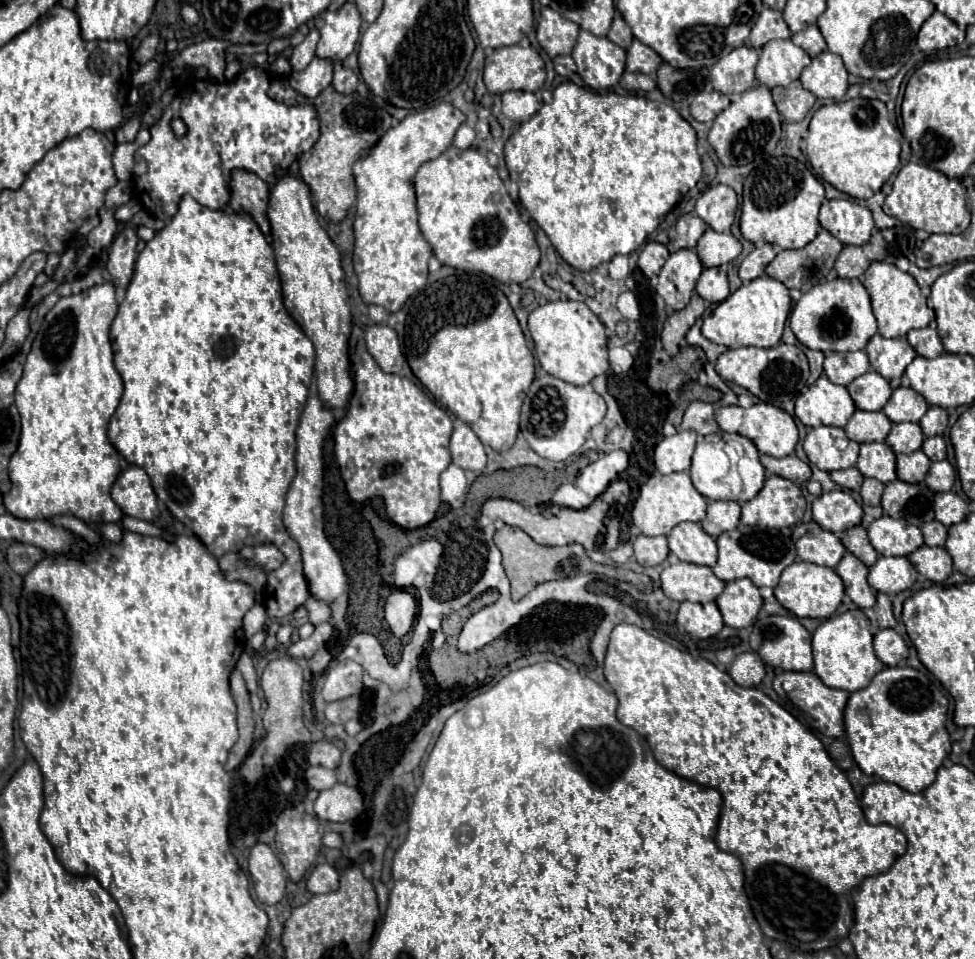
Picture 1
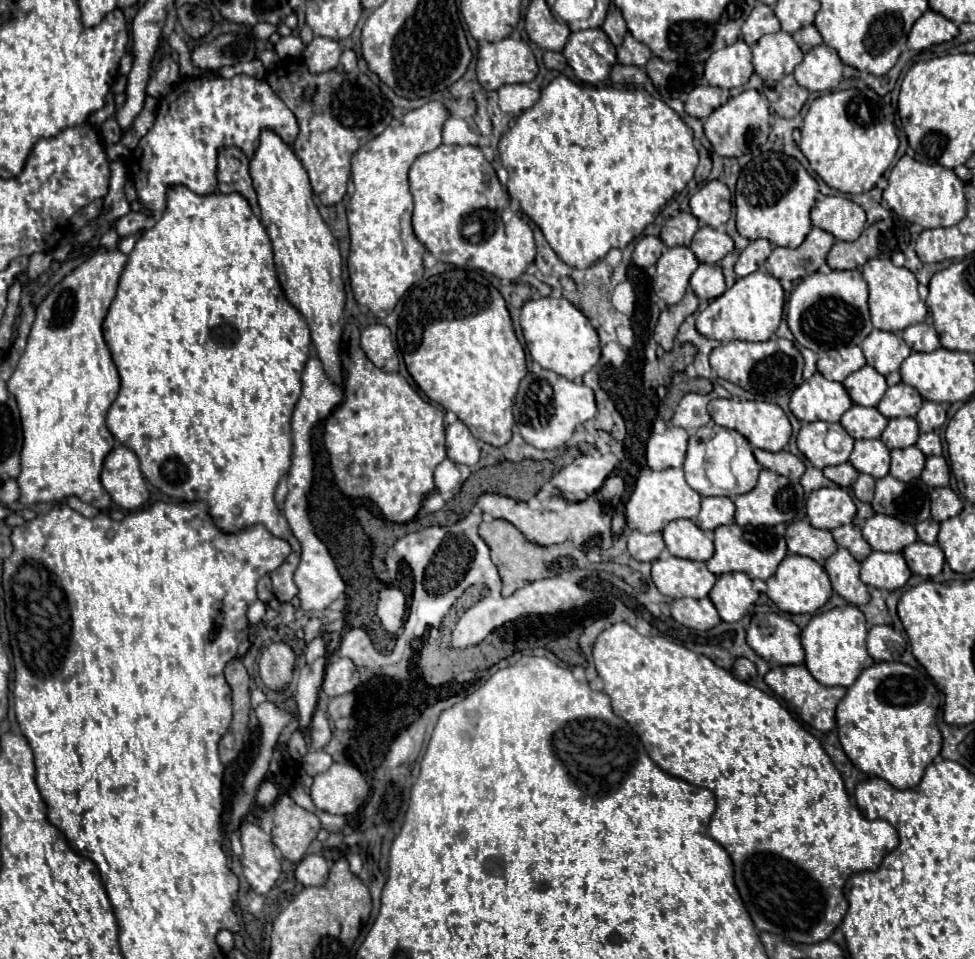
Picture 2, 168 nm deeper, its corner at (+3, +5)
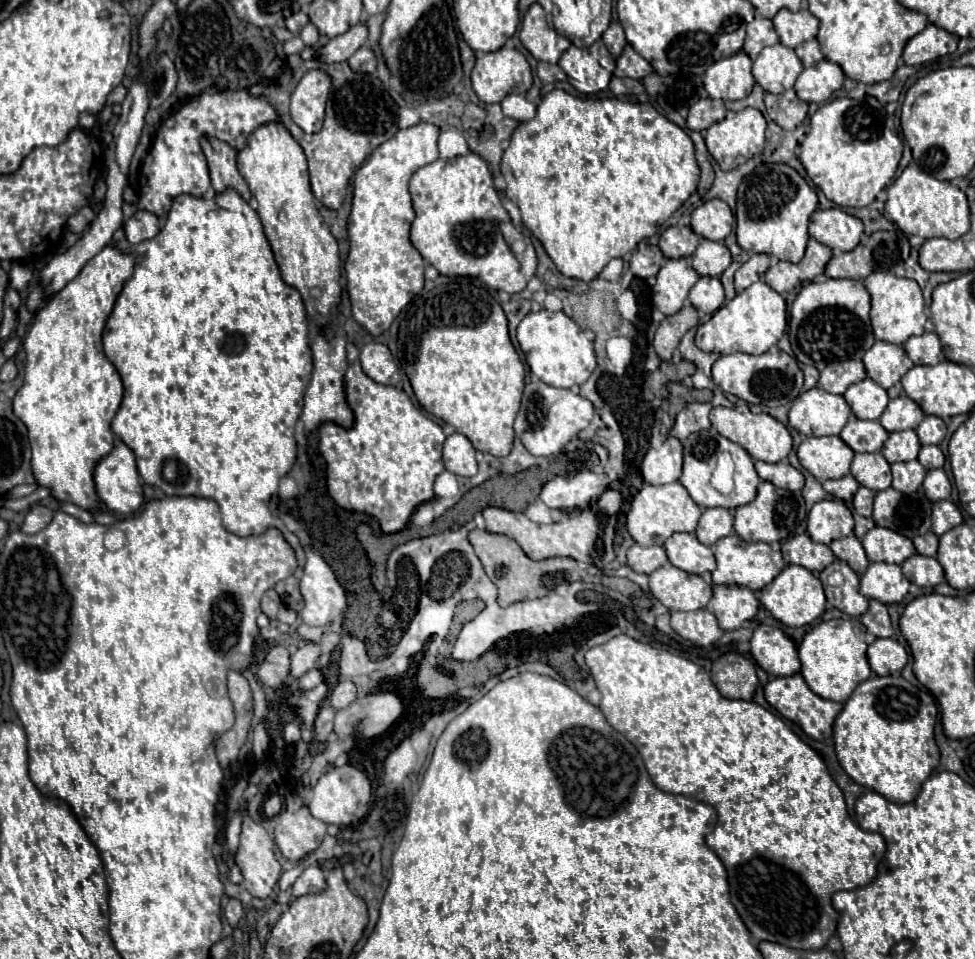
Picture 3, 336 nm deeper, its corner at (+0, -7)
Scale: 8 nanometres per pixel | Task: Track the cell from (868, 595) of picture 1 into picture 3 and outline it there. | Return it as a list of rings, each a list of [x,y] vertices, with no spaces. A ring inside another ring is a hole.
[[[834,560],[828,568],[824,568],[824,572],[820,572],[820,580],[822,580],[822,584],[824,584],[826,600],[828,600],[834,608],[846,612],[848,616],[856,616],[856,618],[862,616],[862,614],[868,610],[868,598],[862,596],[860,590],[858,590],[860,580],[858,580],[856,572],[854,572],[846,562]],[[834,570],[842,572],[842,576],[844,576],[844,584],[842,584],[842,586],[830,586],[830,584],[826,584],[828,574],[834,572]]]

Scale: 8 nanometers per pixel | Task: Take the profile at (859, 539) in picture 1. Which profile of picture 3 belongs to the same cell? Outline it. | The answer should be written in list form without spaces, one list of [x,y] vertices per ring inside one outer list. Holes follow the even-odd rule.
[[[850,534],[850,536],[844,536],[844,538],[838,538],[830,544],[834,556],[838,560],[844,560],[856,574],[862,574],[866,568],[868,568],[868,558],[864,554],[864,548],[862,548],[862,542]]]

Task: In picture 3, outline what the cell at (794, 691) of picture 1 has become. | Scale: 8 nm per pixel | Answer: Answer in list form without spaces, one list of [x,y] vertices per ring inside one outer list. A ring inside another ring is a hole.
[[[794,674],[794,676],[788,676],[788,678],[774,678],[774,680],[770,680],[764,686],[764,696],[766,696],[768,704],[774,710],[778,710],[790,722],[798,724],[810,738],[820,740],[820,742],[832,738],[832,724],[834,724],[834,718],[838,716],[838,712],[842,710],[842,704],[832,702],[832,700],[824,700],[824,698],[816,696],[808,688],[808,684],[804,682],[802,674]]]

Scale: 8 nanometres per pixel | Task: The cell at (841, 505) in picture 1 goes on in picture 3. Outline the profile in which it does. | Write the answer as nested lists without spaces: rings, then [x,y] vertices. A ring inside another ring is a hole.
[[[820,500],[808,512],[808,534],[816,542],[830,544],[836,538],[852,534],[852,530],[854,518],[842,500]]]

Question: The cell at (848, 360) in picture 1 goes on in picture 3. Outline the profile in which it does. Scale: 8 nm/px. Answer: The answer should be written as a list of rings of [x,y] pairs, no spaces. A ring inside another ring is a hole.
[[[836,360],[820,372],[818,386],[830,394],[844,394],[848,386],[862,382],[864,378],[866,370],[862,360]]]

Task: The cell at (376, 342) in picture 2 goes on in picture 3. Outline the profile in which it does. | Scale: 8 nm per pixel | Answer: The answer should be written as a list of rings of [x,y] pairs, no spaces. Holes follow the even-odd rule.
[[[380,342],[366,344],[360,352],[360,362],[362,362],[366,376],[376,380],[378,384],[396,386],[400,382],[398,366],[386,344],[380,344]]]

